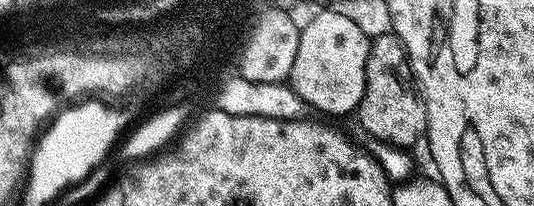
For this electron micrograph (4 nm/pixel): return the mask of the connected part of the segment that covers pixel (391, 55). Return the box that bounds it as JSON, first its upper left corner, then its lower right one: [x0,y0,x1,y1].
[358,33,428,149]

